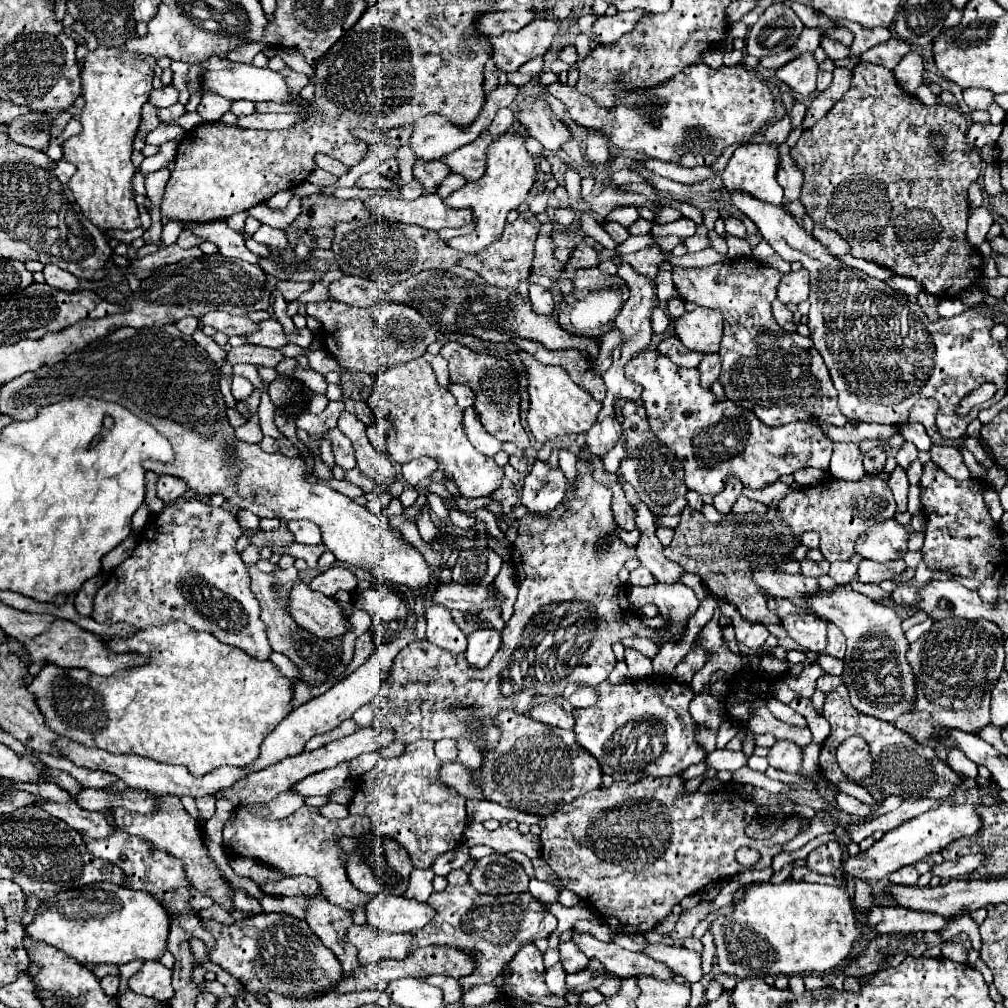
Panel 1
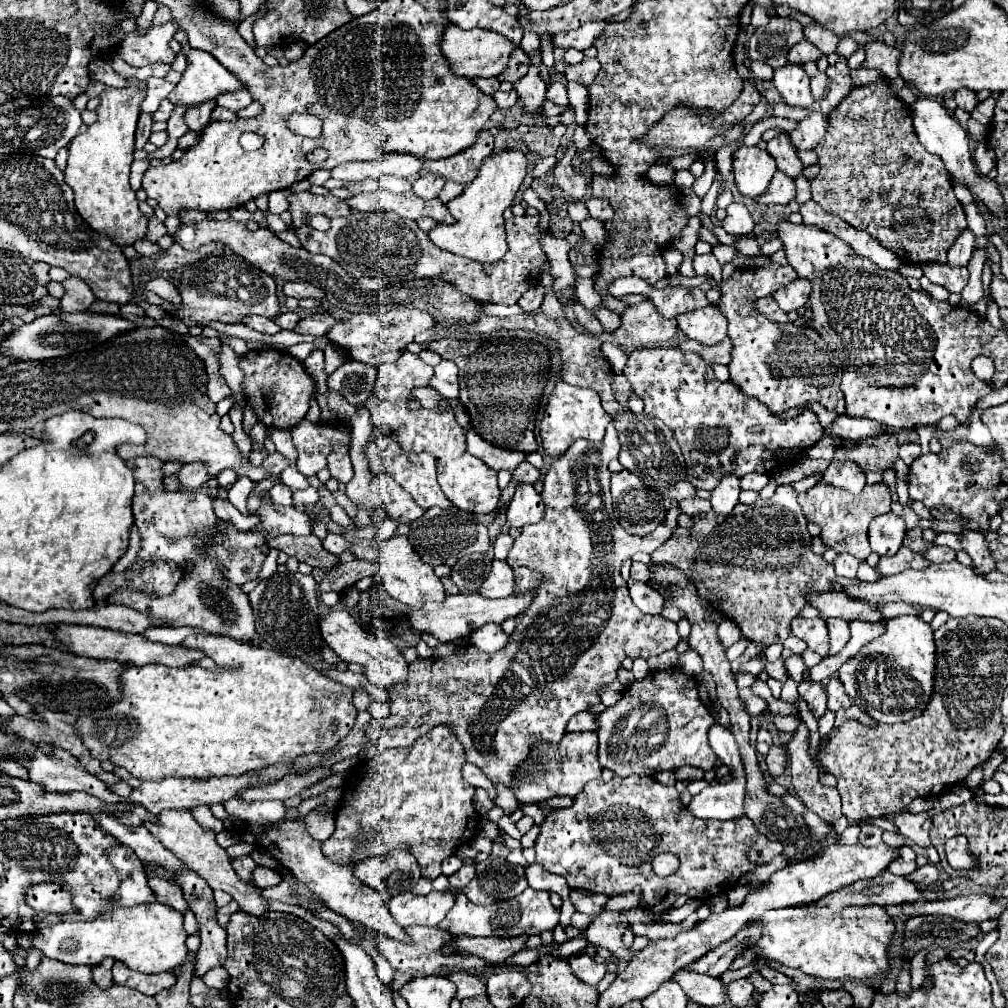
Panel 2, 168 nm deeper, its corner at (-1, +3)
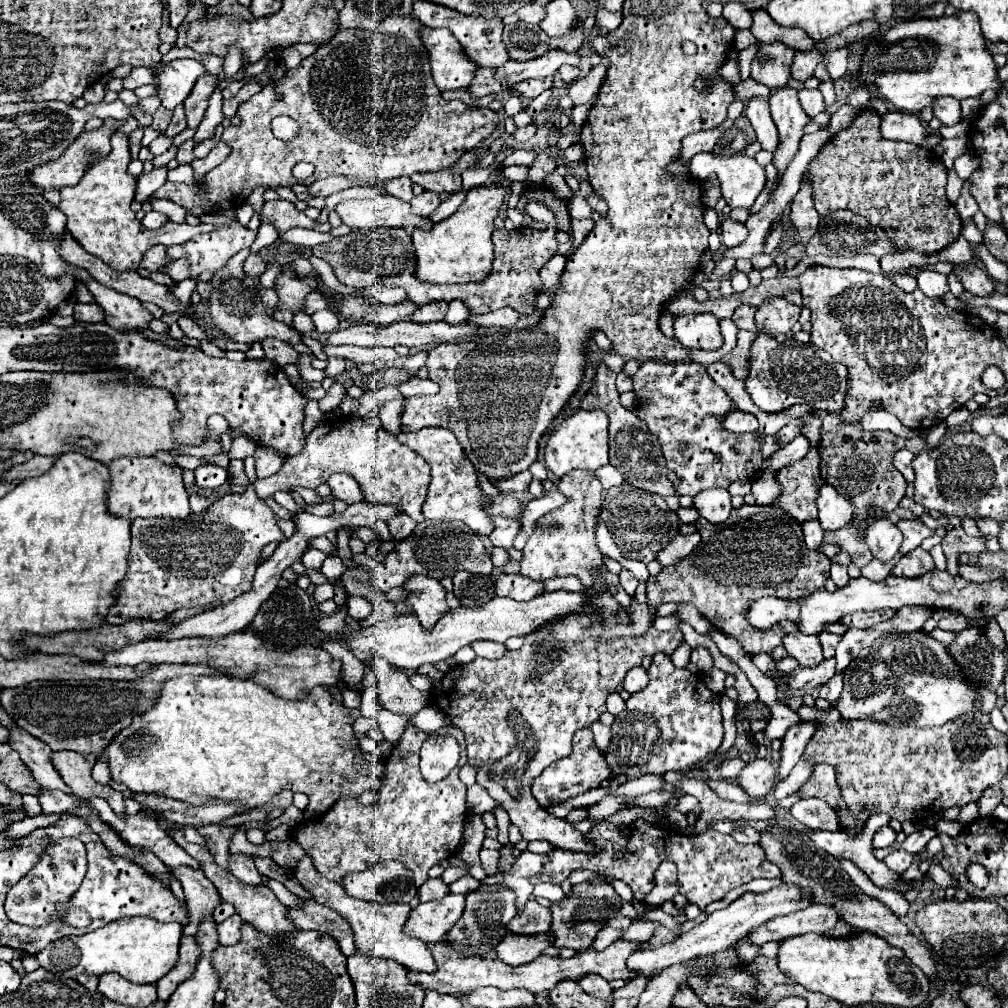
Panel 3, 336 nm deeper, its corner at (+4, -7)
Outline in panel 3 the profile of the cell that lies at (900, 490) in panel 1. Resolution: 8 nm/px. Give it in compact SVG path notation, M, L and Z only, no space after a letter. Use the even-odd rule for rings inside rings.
M904 526L902 532L904 532L904 542L902 542L902 546L900 546L900 554L902 554L902 556L904 556L906 552L914 550L916 546L920 546L924 538L934 536L934 530L930 530L930 528L928 528L928 530L910 530L910 526Z

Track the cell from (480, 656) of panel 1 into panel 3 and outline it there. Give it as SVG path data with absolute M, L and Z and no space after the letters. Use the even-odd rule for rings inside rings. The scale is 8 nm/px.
M478 640L476 644L472 644L472 648L482 658L502 658L506 654L506 646L498 644L498 642L482 642L482 640Z

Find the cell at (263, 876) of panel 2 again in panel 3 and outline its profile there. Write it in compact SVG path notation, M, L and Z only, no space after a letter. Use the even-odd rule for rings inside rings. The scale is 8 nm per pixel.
M230 854L230 872L242 880L244 884L260 886L262 884L262 874L256 870L252 856L242 856L242 854Z

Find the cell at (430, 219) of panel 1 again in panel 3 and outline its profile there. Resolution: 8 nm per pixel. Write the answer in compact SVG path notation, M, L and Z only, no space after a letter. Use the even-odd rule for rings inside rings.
M376 196L364 200L344 200L336 204L336 214L350 228L376 228L376 226L416 226L430 230L430 218L416 216L408 202L392 196Z

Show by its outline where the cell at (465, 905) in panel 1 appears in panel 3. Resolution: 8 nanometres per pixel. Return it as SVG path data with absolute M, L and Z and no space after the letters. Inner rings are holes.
M528 900L528 904L524 906L524 912L518 912L508 922L508 932L526 934L526 936L544 934L550 930L550 922L552 922L550 910L542 904L538 904L536 900Z

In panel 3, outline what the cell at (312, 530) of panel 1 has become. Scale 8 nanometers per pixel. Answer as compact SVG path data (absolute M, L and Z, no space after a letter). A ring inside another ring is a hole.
M254 482L246 486L242 494L226 494L204 514L188 516L188 520L134 520L132 522L132 548L128 554L128 572L120 582L116 602L112 604L106 620L110 624L122 624L132 618L162 620L178 608L196 606L220 606L228 604L242 592L248 592L254 580L256 564L262 550L270 542L282 542L284 532L278 526L278 518L272 508L256 496Z

